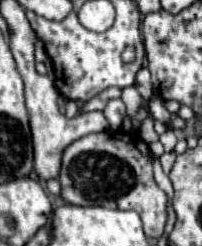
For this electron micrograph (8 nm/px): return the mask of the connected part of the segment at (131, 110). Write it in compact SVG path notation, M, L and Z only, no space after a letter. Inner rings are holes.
M126 87L126 89L122 91L122 101L124 101L124 105L126 105L126 115L128 115L130 119L134 119L136 113L140 111L140 107L142 107L142 97L140 97L138 89L136 89L136 87Z

